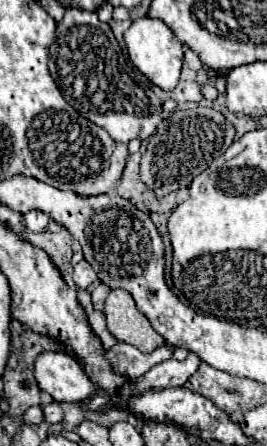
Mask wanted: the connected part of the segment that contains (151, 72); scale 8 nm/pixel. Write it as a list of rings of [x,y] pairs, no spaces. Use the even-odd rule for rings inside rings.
[[[139,17],[131,23],[131,27],[125,31],[125,43],[129,51],[131,63],[157,87],[163,91],[171,91],[177,87],[181,63],[183,63],[183,51],[185,47],[177,41],[173,31],[161,21],[153,17]]]

